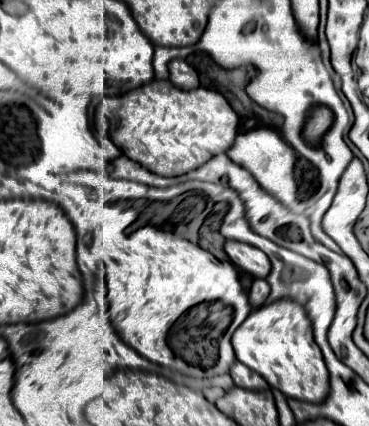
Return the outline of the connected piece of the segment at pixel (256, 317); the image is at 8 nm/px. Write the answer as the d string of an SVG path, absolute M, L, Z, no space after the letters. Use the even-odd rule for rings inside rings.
M281 298L255 308L233 332L231 344L239 362L261 374L269 386L281 390L285 396L307 402L319 402L327 396L327 368L313 340L307 312L299 302Z

